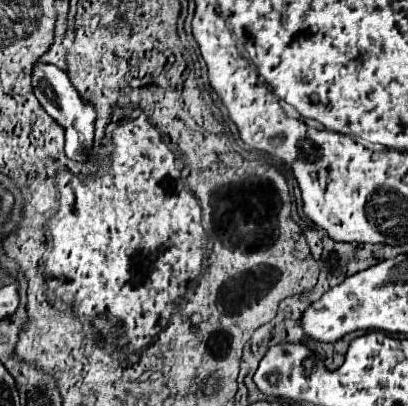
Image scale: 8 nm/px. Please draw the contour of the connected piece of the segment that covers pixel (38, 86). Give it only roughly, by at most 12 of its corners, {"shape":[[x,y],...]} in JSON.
{"shape":[[39,61],[33,91],[65,129],[65,155],[91,155],[97,109]]}

